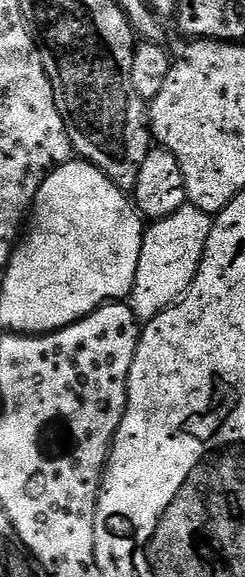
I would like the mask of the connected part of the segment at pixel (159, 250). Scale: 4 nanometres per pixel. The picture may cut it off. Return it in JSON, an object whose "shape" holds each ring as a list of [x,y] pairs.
{"shape":[[[185,204],[178,208],[178,212],[174,212],[174,216],[166,216],[145,229],[142,256],[138,256],[138,272],[134,272],[134,288],[130,295],[132,311],[141,323],[147,324],[151,318],[175,306],[187,294],[202,264],[213,221],[213,215]]]}

